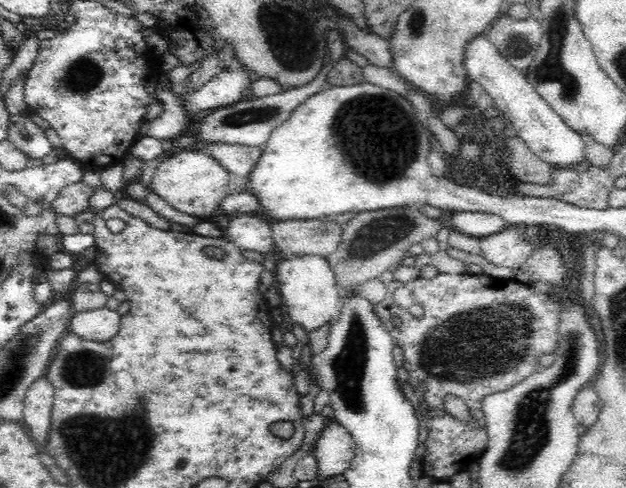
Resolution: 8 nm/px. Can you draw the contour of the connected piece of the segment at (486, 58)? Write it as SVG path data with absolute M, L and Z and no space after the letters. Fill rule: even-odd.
M484 33L468 41L463 62L468 79L482 85L503 113L503 117L510 121L517 136L522 137L534 155L549 163L550 167L560 166L560 169L569 169L586 156L585 145L579 134L568 127L564 120L548 106L548 103L536 93L521 70L512 67L502 55L499 55L496 47Z

